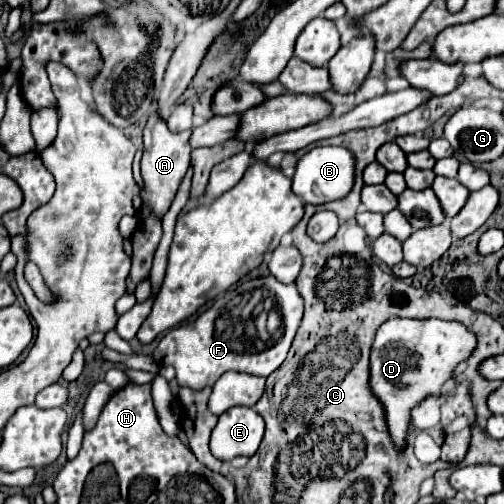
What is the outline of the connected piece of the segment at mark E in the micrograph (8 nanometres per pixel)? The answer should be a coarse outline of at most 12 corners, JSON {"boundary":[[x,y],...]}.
{"boundary":[[251,407],[219,415],[211,453],[255,455],[265,421]]}

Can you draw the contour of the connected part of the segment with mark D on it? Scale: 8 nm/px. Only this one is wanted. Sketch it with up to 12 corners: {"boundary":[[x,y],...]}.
{"boundary":[[459,321],[377,329],[369,389],[395,451],[413,407],[441,397],[475,347]]}

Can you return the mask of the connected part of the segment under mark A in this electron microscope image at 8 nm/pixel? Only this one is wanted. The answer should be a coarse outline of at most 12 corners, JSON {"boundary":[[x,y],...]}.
{"boundary":[[143,131],[141,199],[157,219],[187,173],[191,131]]}

